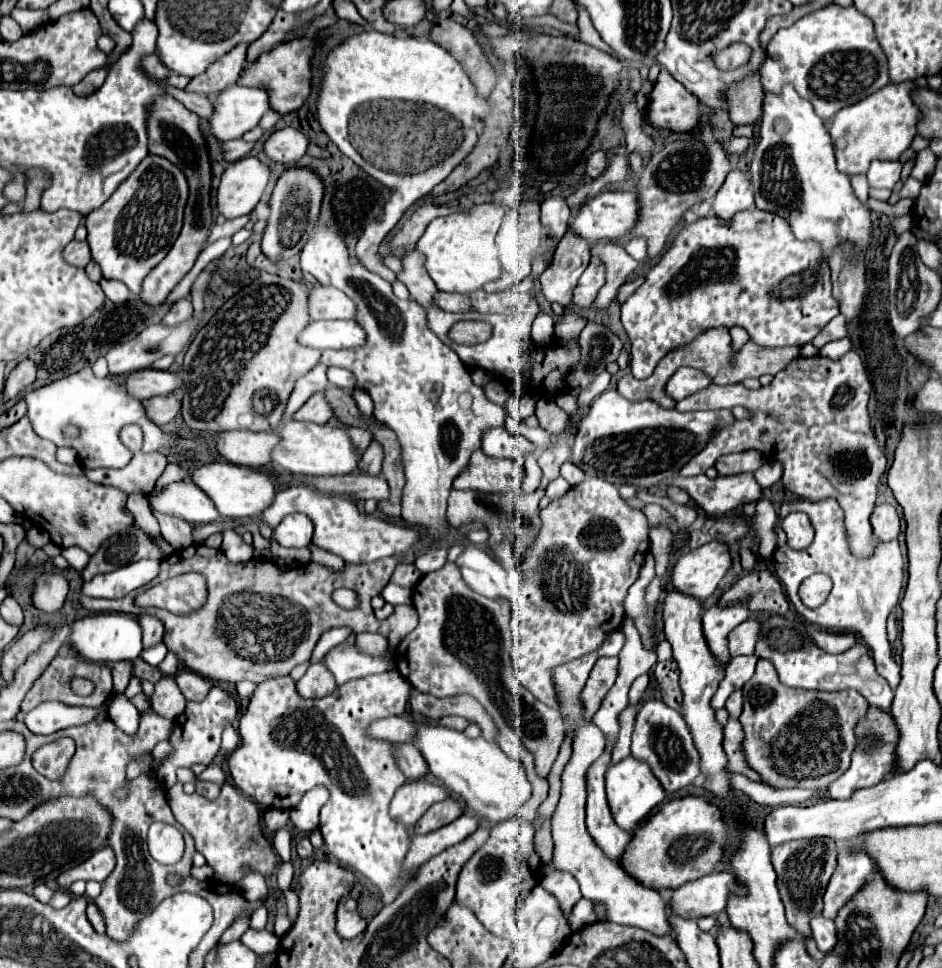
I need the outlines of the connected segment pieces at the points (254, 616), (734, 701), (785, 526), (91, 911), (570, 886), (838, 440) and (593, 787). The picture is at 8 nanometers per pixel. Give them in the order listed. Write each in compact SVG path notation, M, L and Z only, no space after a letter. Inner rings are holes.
M190 545L188 549L182 551L174 551L172 555L164 557L160 563L160 573L158 577L154 577L152 583L160 583L168 577L176 577L178 573L188 573L188 571L196 571L202 573L208 579L208 603L200 609L200 613L192 613L186 617L168 613L164 609L148 609L148 615L158 617L164 623L164 643L168 647L170 653L174 653L188 669L214 679L214 681L226 681L226 683L240 683L244 679L254 681L254 683L262 683L274 677L282 677L282 675L290 675L290 671L308 661L312 657L312 651L320 639L320 635L332 627L350 627L356 633L362 631L370 631L370 633L380 633L388 639L390 647L396 649L398 643L402 641L402 637L406 637L412 629L418 625L418 617L413 605L397 605L396 615L378 621L374 617L374 609L370 607L370 599L374 595L378 595L382 591L382 583L388 583L394 567L398 565L396 557L386 557L382 561L374 561L370 565L346 565L342 571L332 571L326 565L320 563L306 563L306 565L298 565L298 567L290 567L290 569L280 569L274 561L270 559L248 559L242 563L232 563L226 559L226 555L222 551L204 547L204 545ZM338 587L350 587L358 593L360 597L360 605L358 609L340 609L334 601L332 601L332 591Z
M734 691L734 693L728 697L726 709L728 709L730 719L738 719L738 717L740 717L740 713L742 713L742 691Z
M790 513L780 526L788 535L788 545L792 549L806 549L814 539L814 529L804 513Z
M90 901L88 903L88 911L86 911L86 915L88 915L88 919L90 919L90 923L92 923L92 927L98 931L98 933L104 933L104 921L102 921L102 915L100 915L100 911L96 909L96 905Z
M552 873L552 875L546 875L542 879L542 887L546 891L550 891L558 899L558 903L560 903L560 907L562 907L562 911L566 915L570 913L574 903L582 897L580 895L580 887L578 887L578 883L574 881L574 877L570 873Z
M854 349L836 361L822 355L796 357L774 377L770 385L760 387L758 391L750 391L742 383L724 387L708 385L706 389L678 401L676 409L700 411L744 405L752 411L752 419L736 419L732 425L716 433L706 449L684 465L680 475L702 475L720 455L756 449L766 459L774 459L784 465L782 481L792 493L808 501L836 497L844 509L850 553L862 559L872 557L876 539L870 527L870 513L876 505L878 481L886 471L886 455L878 447L870 427L866 409L870 391L872 385L868 373Z
M604 735L604 753L586 771L586 827L596 845L612 859L620 861L624 847L630 841L630 833L618 829L604 791L604 773L610 765L610 755L614 749L614 739Z

